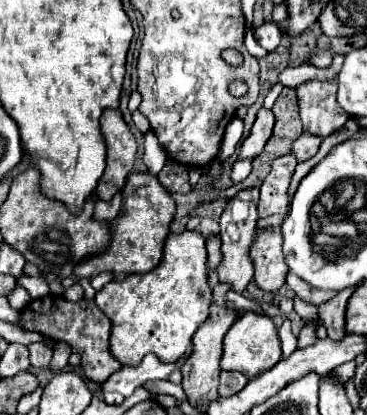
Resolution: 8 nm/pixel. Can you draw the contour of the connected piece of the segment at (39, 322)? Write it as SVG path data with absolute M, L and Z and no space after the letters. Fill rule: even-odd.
M46 295L42 299L34 299L28 307L20 311L18 327L24 331L36 331L40 335L46 335L54 341L64 341L72 347L74 353L82 357L82 371L84 377L92 383L104 383L114 371L122 369L122 365L112 357L108 349L108 337L110 337L110 319L96 307L94 301L80 299L76 303L62 299L60 295Z

